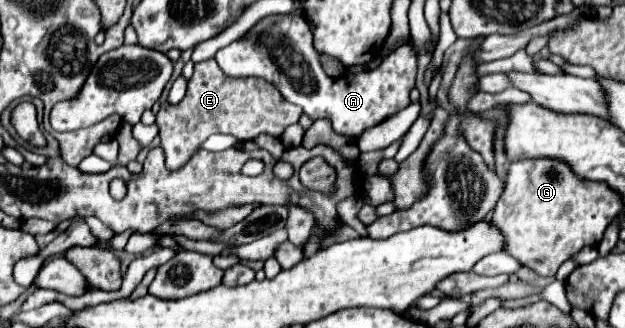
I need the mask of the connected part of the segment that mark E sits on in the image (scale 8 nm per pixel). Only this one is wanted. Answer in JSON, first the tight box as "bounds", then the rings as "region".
{"bounds":[156,58,300,170],"region":[[[210,58],[194,66],[188,92],[178,104],[164,102],[160,106],[156,126],[160,128],[158,136],[160,148],[166,156],[166,166],[168,170],[178,170],[188,164],[192,154],[196,154],[212,134],[232,134],[238,140],[250,140],[262,132],[282,136],[290,124],[298,122],[300,114],[300,106],[286,102],[274,84],[262,78],[230,78],[220,70],[214,58]]]}

